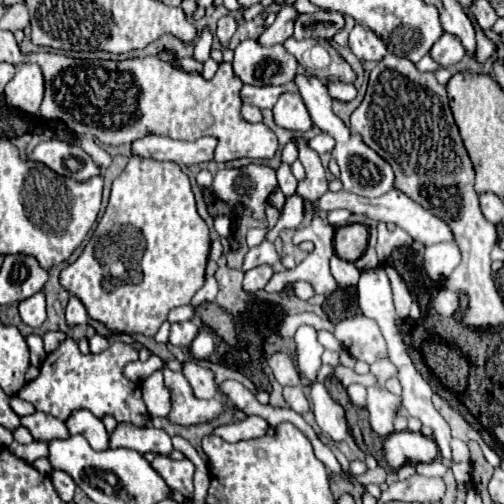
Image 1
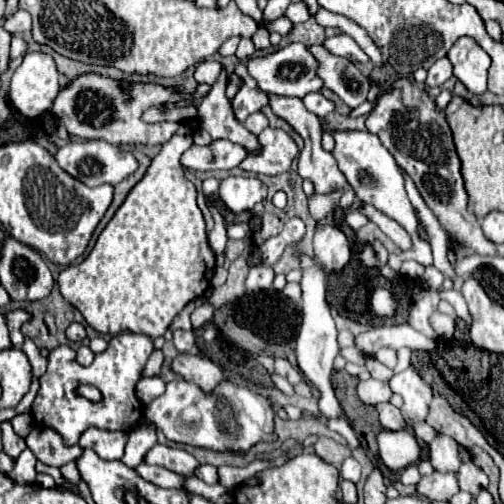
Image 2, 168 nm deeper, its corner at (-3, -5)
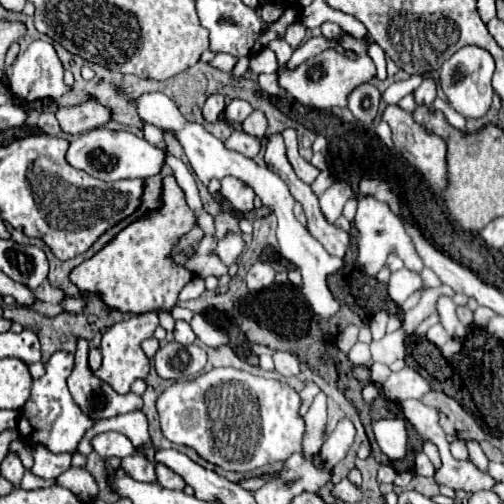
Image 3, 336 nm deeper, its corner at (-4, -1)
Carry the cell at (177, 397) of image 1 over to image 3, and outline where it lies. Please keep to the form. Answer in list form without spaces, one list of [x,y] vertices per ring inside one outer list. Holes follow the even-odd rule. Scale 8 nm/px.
[[[212,369],[196,377],[196,381],[182,381],[168,387],[156,403],[162,433],[168,441],[176,445],[186,445],[194,449],[204,461],[222,467],[224,471],[248,473],[264,465],[274,465],[286,461],[292,453],[302,453],[302,439],[306,433],[306,423],[300,417],[300,395],[286,383],[276,379],[266,379],[240,369]]]

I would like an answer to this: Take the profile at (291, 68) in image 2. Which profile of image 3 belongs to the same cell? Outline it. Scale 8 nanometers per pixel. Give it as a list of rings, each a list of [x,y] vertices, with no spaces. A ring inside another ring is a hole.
[[[322,23],[321,32],[328,41],[336,41],[342,45],[342,49],[352,51],[356,55],[356,59],[350,59],[342,53],[338,53],[334,47],[328,47],[326,51],[322,51],[320,55],[308,59],[304,65],[300,65],[300,69],[294,69],[292,73],[288,73],[288,69],[280,69],[280,87],[284,87],[296,101],[300,101],[306,107],[314,107],[314,109],[330,109],[330,107],[346,107],[348,105],[348,95],[368,83],[374,75],[376,75],[376,65],[368,55],[368,47],[370,47],[370,37],[364,39],[356,39],[350,33],[346,33],[340,25],[336,23]]]

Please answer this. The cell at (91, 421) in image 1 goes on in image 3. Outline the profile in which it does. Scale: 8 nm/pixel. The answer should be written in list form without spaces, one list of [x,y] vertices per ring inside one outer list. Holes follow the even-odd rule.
[[[106,431],[100,433],[92,439],[92,447],[100,457],[126,457],[134,455],[134,445],[132,441],[116,431]]]

